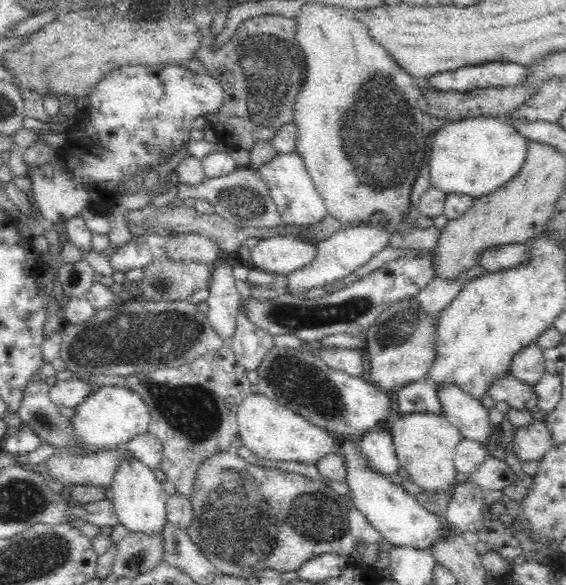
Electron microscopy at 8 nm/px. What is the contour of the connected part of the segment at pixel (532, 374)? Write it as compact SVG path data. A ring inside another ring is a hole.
M536 342L522 348L520 352L514 354L509 372L520 382L534 386L546 373L543 350Z

